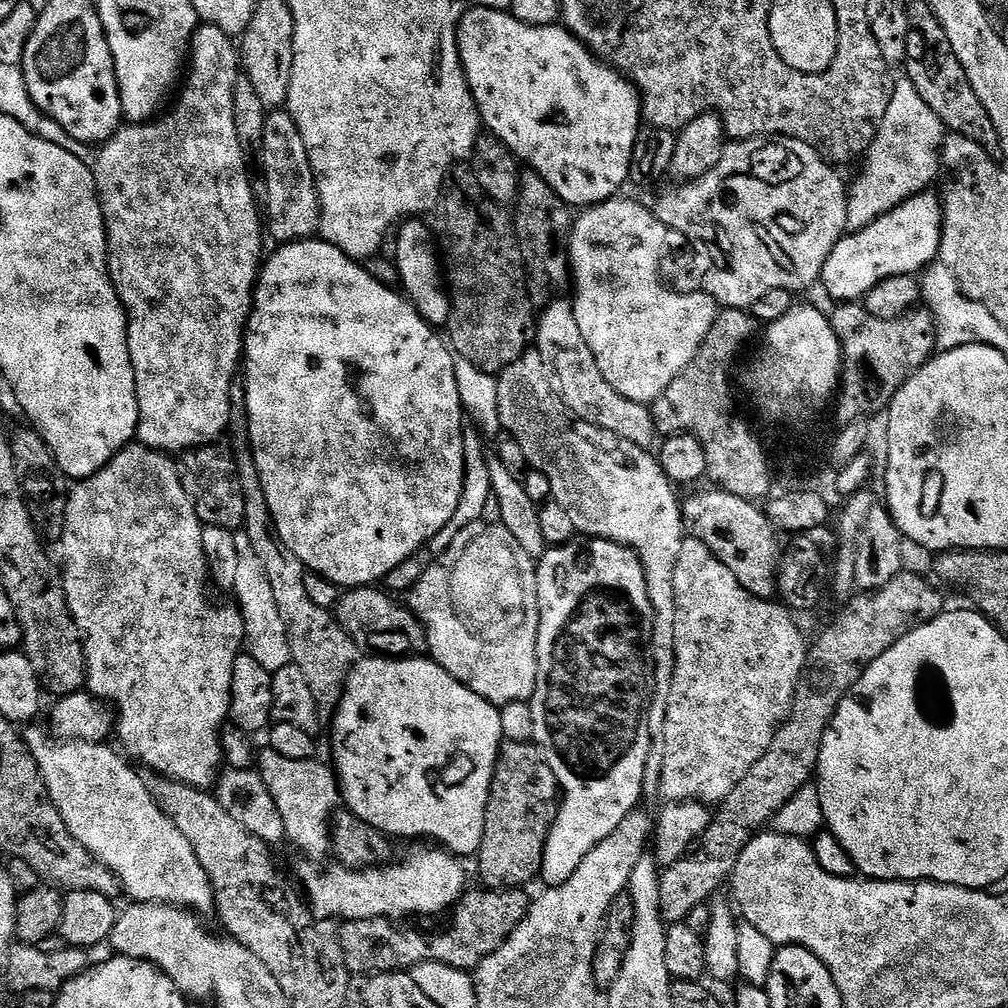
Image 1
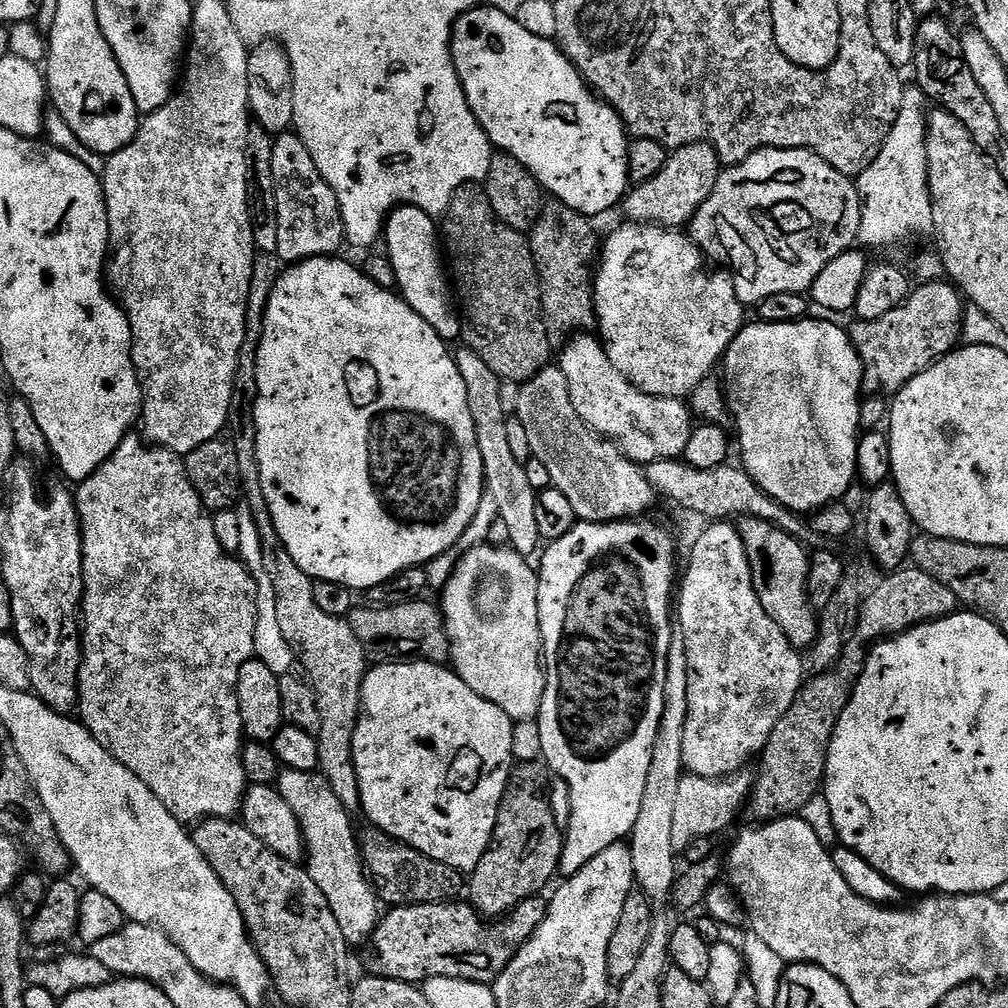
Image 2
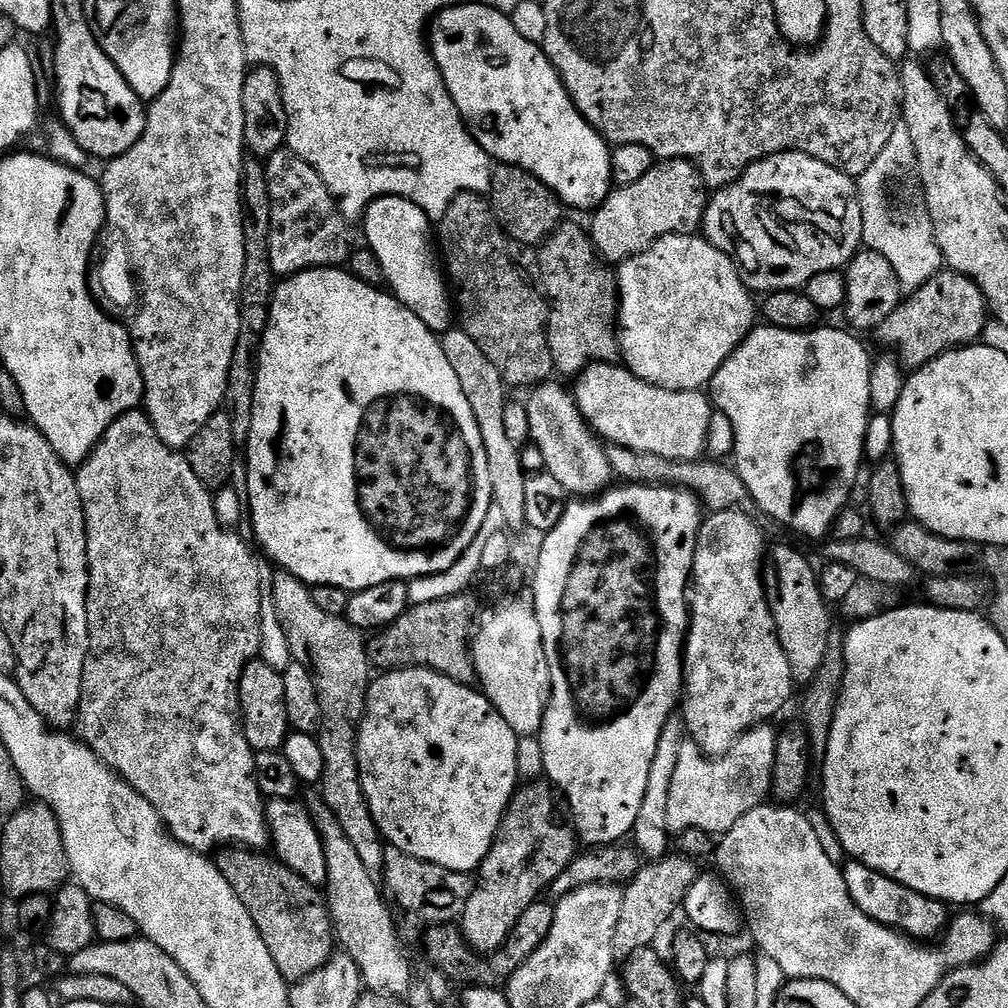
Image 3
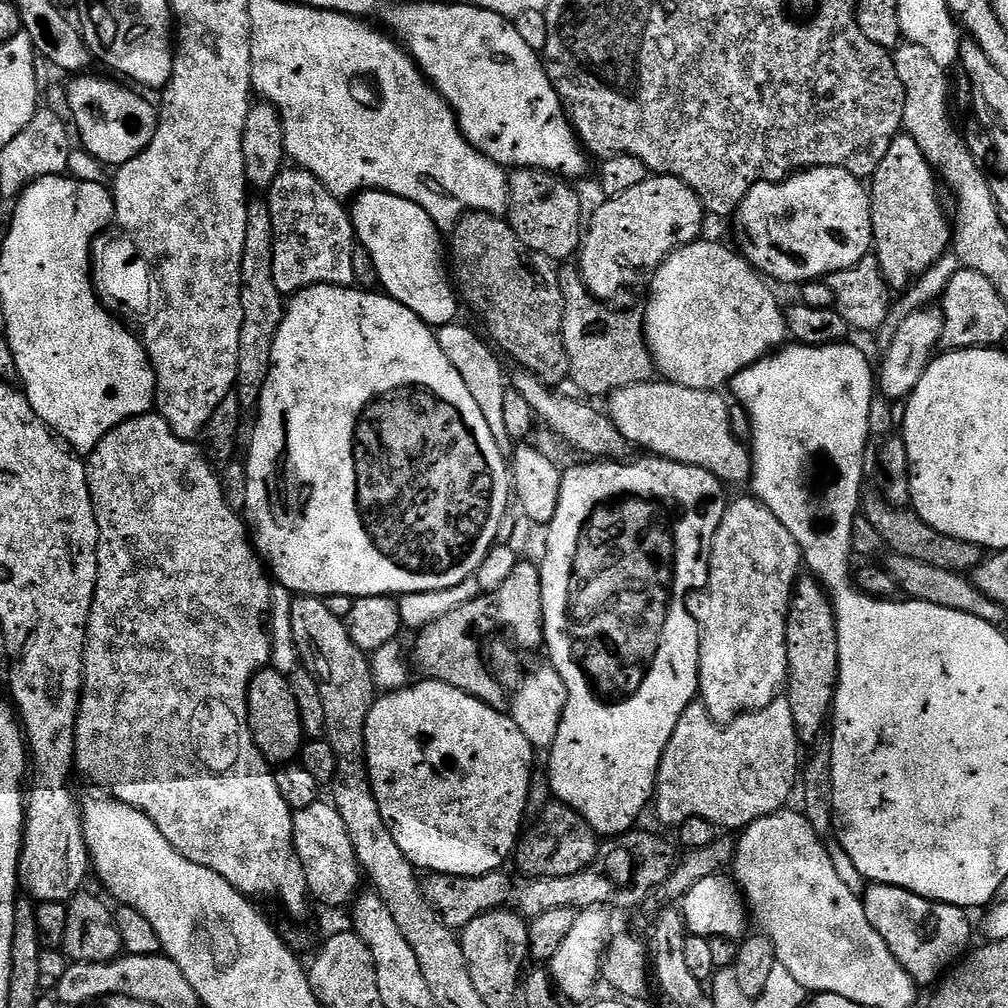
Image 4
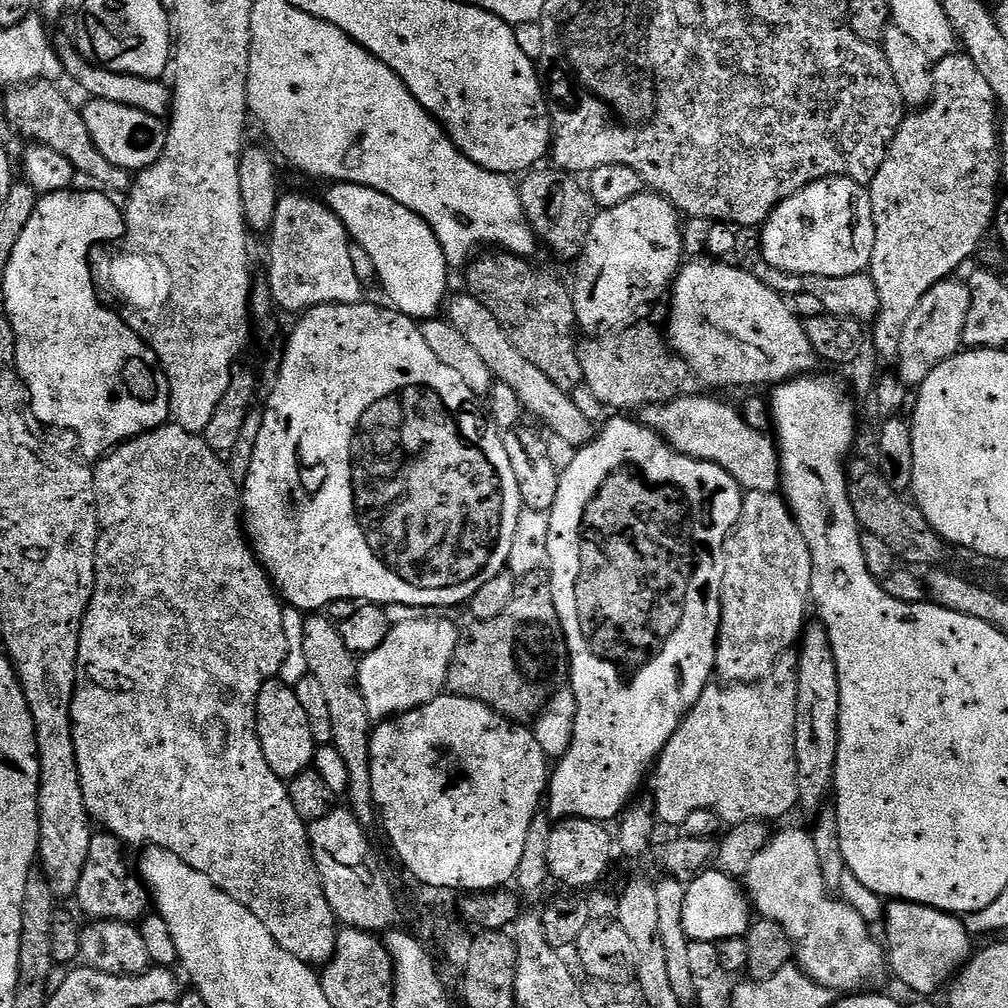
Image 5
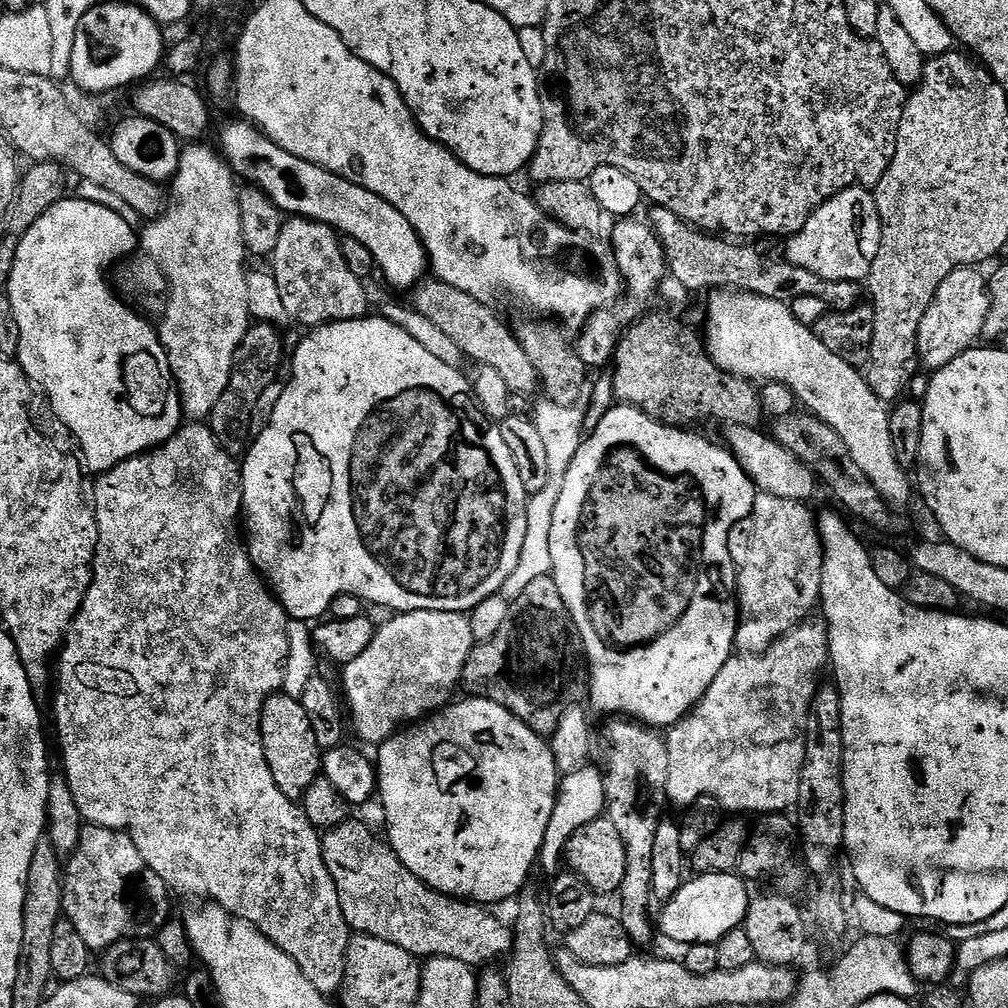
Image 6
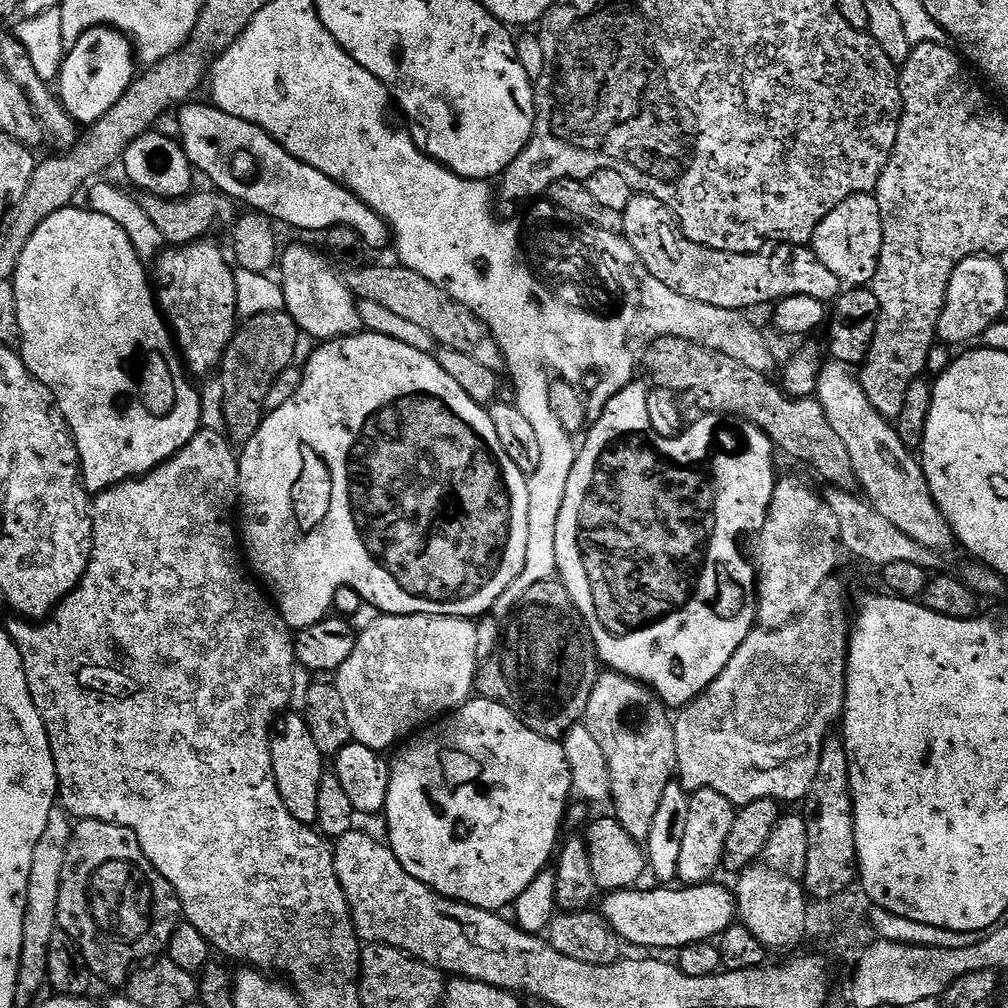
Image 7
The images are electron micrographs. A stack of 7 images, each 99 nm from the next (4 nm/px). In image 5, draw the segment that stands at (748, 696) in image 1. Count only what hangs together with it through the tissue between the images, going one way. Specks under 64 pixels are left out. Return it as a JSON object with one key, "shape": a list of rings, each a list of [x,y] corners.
{"shape":[[[749,492],[744,497],[744,509],[740,515],[739,522],[733,528],[732,533],[728,535],[728,539],[724,542],[724,577],[722,578],[722,590],[720,591],[720,633],[716,637],[716,666],[715,675],[724,682],[751,682],[761,680],[764,676],[772,674],[772,667],[776,665],[776,661],[785,655],[788,648],[799,641],[805,627],[806,619],[804,615],[810,612],[810,593],[812,590],[812,559],[810,558],[810,550],[806,546],[806,538],[802,538],[802,534],[796,525],[796,519],[792,517],[792,511],[789,510],[787,504],[784,503],[783,495],[776,492]]]}

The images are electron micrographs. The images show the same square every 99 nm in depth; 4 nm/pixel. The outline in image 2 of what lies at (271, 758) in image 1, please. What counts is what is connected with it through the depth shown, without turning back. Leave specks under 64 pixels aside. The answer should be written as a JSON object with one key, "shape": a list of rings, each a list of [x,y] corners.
{"shape":[[[284,768],[278,787],[282,798],[286,798],[286,806],[294,810],[294,818],[298,818],[304,832],[308,873],[310,878],[314,878],[318,890],[322,890],[334,918],[338,918],[342,938],[346,938],[350,946],[367,944],[381,918],[382,904],[360,857],[358,832],[352,829],[353,817],[344,809],[342,802],[338,802],[334,790],[330,790],[330,782],[326,782],[319,771]]]}

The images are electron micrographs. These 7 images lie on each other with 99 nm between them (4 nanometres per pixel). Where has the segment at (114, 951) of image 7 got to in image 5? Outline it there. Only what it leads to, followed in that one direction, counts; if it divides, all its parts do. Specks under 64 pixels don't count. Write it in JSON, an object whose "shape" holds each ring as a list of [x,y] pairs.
{"shape":[[[111,834],[93,835],[74,897],[74,903],[88,915],[89,921],[136,922],[149,911],[150,897],[147,889],[139,875],[133,869],[132,872],[128,869],[128,860],[124,857],[124,851],[126,851],[125,845],[115,836]]]}

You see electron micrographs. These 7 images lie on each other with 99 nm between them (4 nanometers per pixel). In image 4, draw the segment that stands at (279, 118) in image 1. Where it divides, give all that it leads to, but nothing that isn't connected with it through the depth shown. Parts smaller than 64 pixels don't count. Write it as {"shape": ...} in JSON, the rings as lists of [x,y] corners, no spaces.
{"shape":[[[285,167],[266,190],[272,219],[274,286],[281,294],[295,294],[315,284],[347,288],[356,284],[352,252],[358,247],[349,209],[313,172]]]}

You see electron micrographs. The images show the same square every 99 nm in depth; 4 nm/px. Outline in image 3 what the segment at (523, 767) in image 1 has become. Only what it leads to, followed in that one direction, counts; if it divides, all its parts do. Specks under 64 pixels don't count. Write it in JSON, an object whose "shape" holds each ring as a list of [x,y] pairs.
{"shape":[[[528,782],[517,787],[516,795],[508,804],[496,841],[478,869],[479,883],[458,921],[475,952],[499,953],[522,914],[526,914],[530,905],[537,903],[543,897],[540,895],[547,893],[552,883],[576,860],[577,833],[556,821],[556,800],[551,791],[553,789],[547,783]]]}

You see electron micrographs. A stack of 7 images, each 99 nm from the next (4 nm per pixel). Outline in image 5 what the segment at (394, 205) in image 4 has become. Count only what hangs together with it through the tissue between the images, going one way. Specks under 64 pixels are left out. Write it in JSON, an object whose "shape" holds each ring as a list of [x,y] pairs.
{"shape":[[[339,182],[329,188],[332,189],[326,195],[328,207],[338,214],[354,243],[370,254],[379,287],[384,287],[385,294],[392,299],[389,300],[391,307],[417,322],[439,317],[449,295],[450,265],[434,230],[430,230],[427,222],[414,214],[414,210],[402,206],[402,202],[394,202],[394,198],[378,190]]]}

